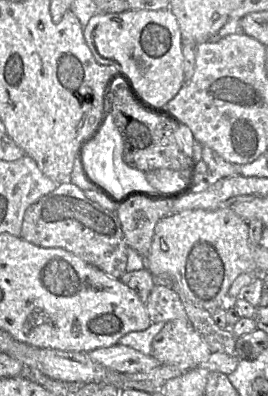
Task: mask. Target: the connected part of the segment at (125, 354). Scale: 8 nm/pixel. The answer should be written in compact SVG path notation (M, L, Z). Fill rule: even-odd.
M119 343L87 354L92 361L103 365L110 372L122 374L148 372L161 365L153 355L145 355Z

